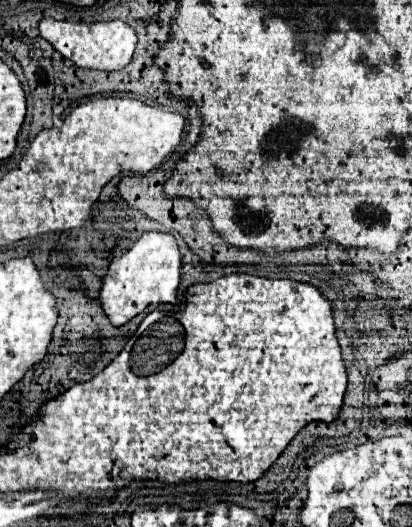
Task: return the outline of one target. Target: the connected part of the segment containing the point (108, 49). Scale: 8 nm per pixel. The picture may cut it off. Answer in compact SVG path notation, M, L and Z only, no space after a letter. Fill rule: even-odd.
M43 18L39 22L41 36L51 42L51 46L67 60L71 60L79 68L91 68L99 72L117 72L123 70L135 52L137 34L135 30L125 24L123 20L111 20L111 22L57 22L53 18Z

